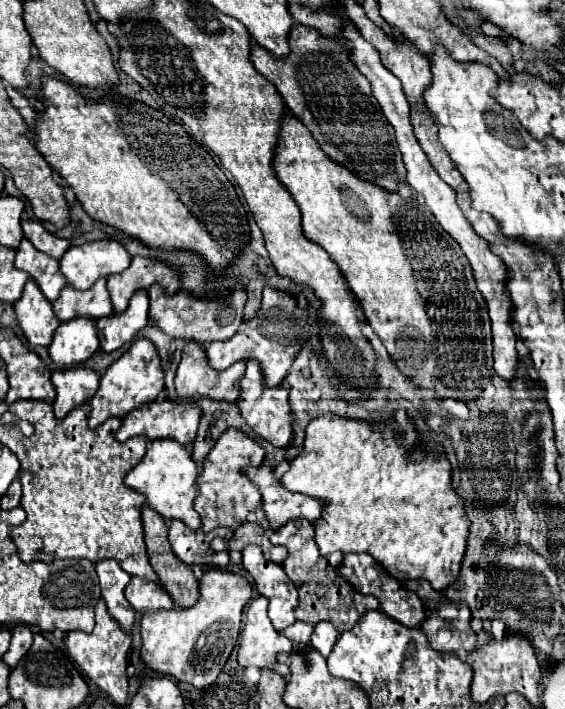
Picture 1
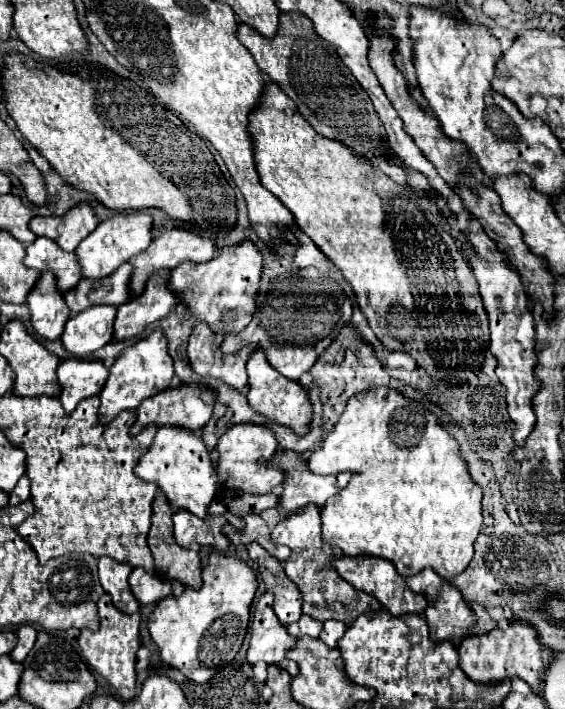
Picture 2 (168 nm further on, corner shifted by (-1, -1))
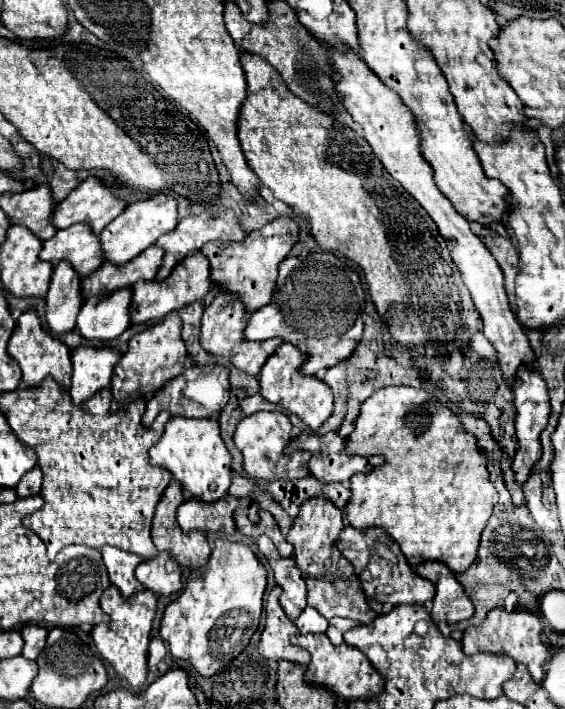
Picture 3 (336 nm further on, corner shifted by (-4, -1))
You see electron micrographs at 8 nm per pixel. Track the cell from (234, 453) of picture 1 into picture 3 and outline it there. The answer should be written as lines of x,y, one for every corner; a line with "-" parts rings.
256,412
238,422
236,432
234,432
234,444
242,452
244,472
250,478
258,482
274,482
282,478
286,480
306,478
306,464
310,456
306,456
306,452
294,452
290,456
282,454
282,450
290,442
290,430
292,430
292,424
288,416
282,412

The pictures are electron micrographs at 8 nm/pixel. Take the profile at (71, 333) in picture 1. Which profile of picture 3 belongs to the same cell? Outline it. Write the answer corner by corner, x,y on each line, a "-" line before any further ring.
114,292
114,296
98,296
98,300
84,300
76,320
76,332
86,340
114,340
128,326
128,306
132,292

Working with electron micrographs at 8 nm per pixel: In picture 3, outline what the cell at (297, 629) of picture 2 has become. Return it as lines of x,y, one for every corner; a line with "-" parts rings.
306,606
304,612
296,620
296,626
298,626
300,634
310,634
310,632
318,634
318,632
326,632
328,620
318,610
314,610
312,606

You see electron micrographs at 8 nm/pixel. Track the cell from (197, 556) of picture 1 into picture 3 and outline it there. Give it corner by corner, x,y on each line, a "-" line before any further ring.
186,500
178,508
178,524
182,532
228,532
234,534
234,520
228,506
202,504
198,500

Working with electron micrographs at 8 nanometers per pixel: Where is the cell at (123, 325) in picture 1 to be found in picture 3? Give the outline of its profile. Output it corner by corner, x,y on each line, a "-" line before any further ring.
194,252
182,260
182,264
176,264
170,276
162,282
154,284
134,284
132,288
132,304
130,304
130,320
132,324
140,324
146,320
158,320
174,310
180,310
196,300
202,300
212,290
210,284
210,268
204,268
204,256
202,252

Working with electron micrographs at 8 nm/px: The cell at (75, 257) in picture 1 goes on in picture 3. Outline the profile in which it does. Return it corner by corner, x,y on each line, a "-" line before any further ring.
164,192
126,206
124,212
118,218
114,218
112,224
108,224
106,230
102,230
102,234
100,234
100,246
104,252
104,262
112,262
112,264
130,262
142,250
152,246
158,236
174,230
174,224
178,222
176,216
178,216
176,200

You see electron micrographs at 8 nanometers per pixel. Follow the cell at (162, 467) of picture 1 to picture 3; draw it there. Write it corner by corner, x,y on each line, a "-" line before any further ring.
174,420
166,422
166,430
156,446
150,448
150,464
166,468
184,488
188,498
204,504
226,496
230,486
230,454
220,438
216,420

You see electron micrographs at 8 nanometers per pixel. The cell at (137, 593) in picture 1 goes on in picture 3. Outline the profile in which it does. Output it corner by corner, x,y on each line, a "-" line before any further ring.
160,552
154,560
138,564
136,578
156,596
170,596
182,588
182,570
170,556
166,556
166,552

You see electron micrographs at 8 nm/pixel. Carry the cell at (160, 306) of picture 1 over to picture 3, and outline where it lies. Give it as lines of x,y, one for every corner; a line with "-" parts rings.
276,218
274,222
262,226
260,230
252,230
246,234
246,238
238,244
226,244
224,250
220,250
216,244
204,244
202,254
210,260
210,278
214,284
218,284
228,294
238,296
244,302
246,314
254,314
262,306
270,302
272,290
276,286
278,266
288,256
290,248
298,240
298,224
290,218

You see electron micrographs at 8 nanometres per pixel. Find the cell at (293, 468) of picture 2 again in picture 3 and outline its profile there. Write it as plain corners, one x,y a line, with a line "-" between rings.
328,432
324,436
316,434
300,434
296,436
288,448
286,454
292,454
296,450
306,450
312,454
308,462
310,476
316,478
322,484
346,484
352,474
356,472
370,472
374,464
382,464
378,456
372,458
360,458
360,456
346,456
342,452
344,438
338,436
338,432

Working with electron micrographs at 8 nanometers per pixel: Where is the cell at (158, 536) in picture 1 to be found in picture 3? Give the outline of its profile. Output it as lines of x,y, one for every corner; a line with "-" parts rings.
172,480
168,484
168,488
164,490
158,506
156,506
156,514
154,514
154,524
152,524
152,542
154,546
158,548
158,552
168,552
182,568
202,568
206,566
208,562
208,556
210,556
210,546
206,542
206,534
204,532
192,532
190,536
184,534
176,522
176,508
178,504
184,502
184,496
182,496
182,486

